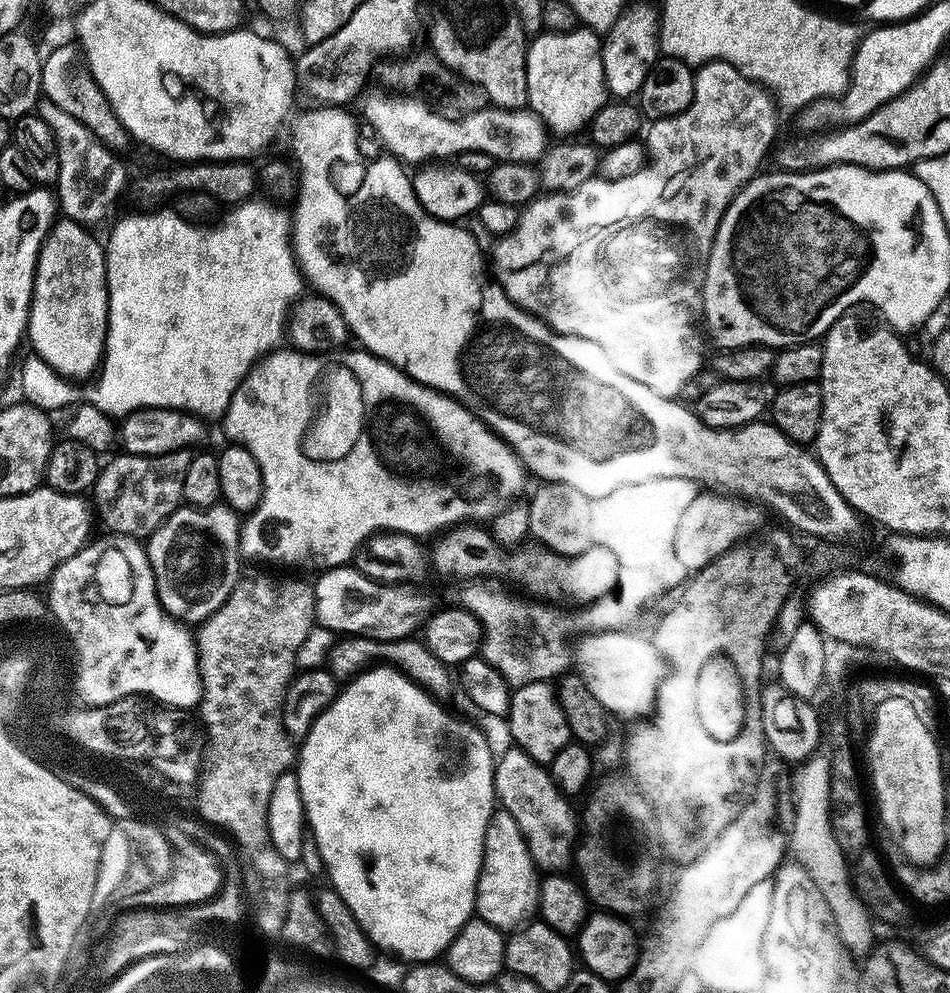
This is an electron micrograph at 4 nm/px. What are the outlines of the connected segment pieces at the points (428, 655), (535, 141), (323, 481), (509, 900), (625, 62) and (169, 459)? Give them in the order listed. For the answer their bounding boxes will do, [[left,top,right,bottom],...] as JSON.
[[330,635,454,698],[364,100,550,165],[222,350,526,570],[474,811,540,930],[602,4,660,98],[94,450,193,538]]

